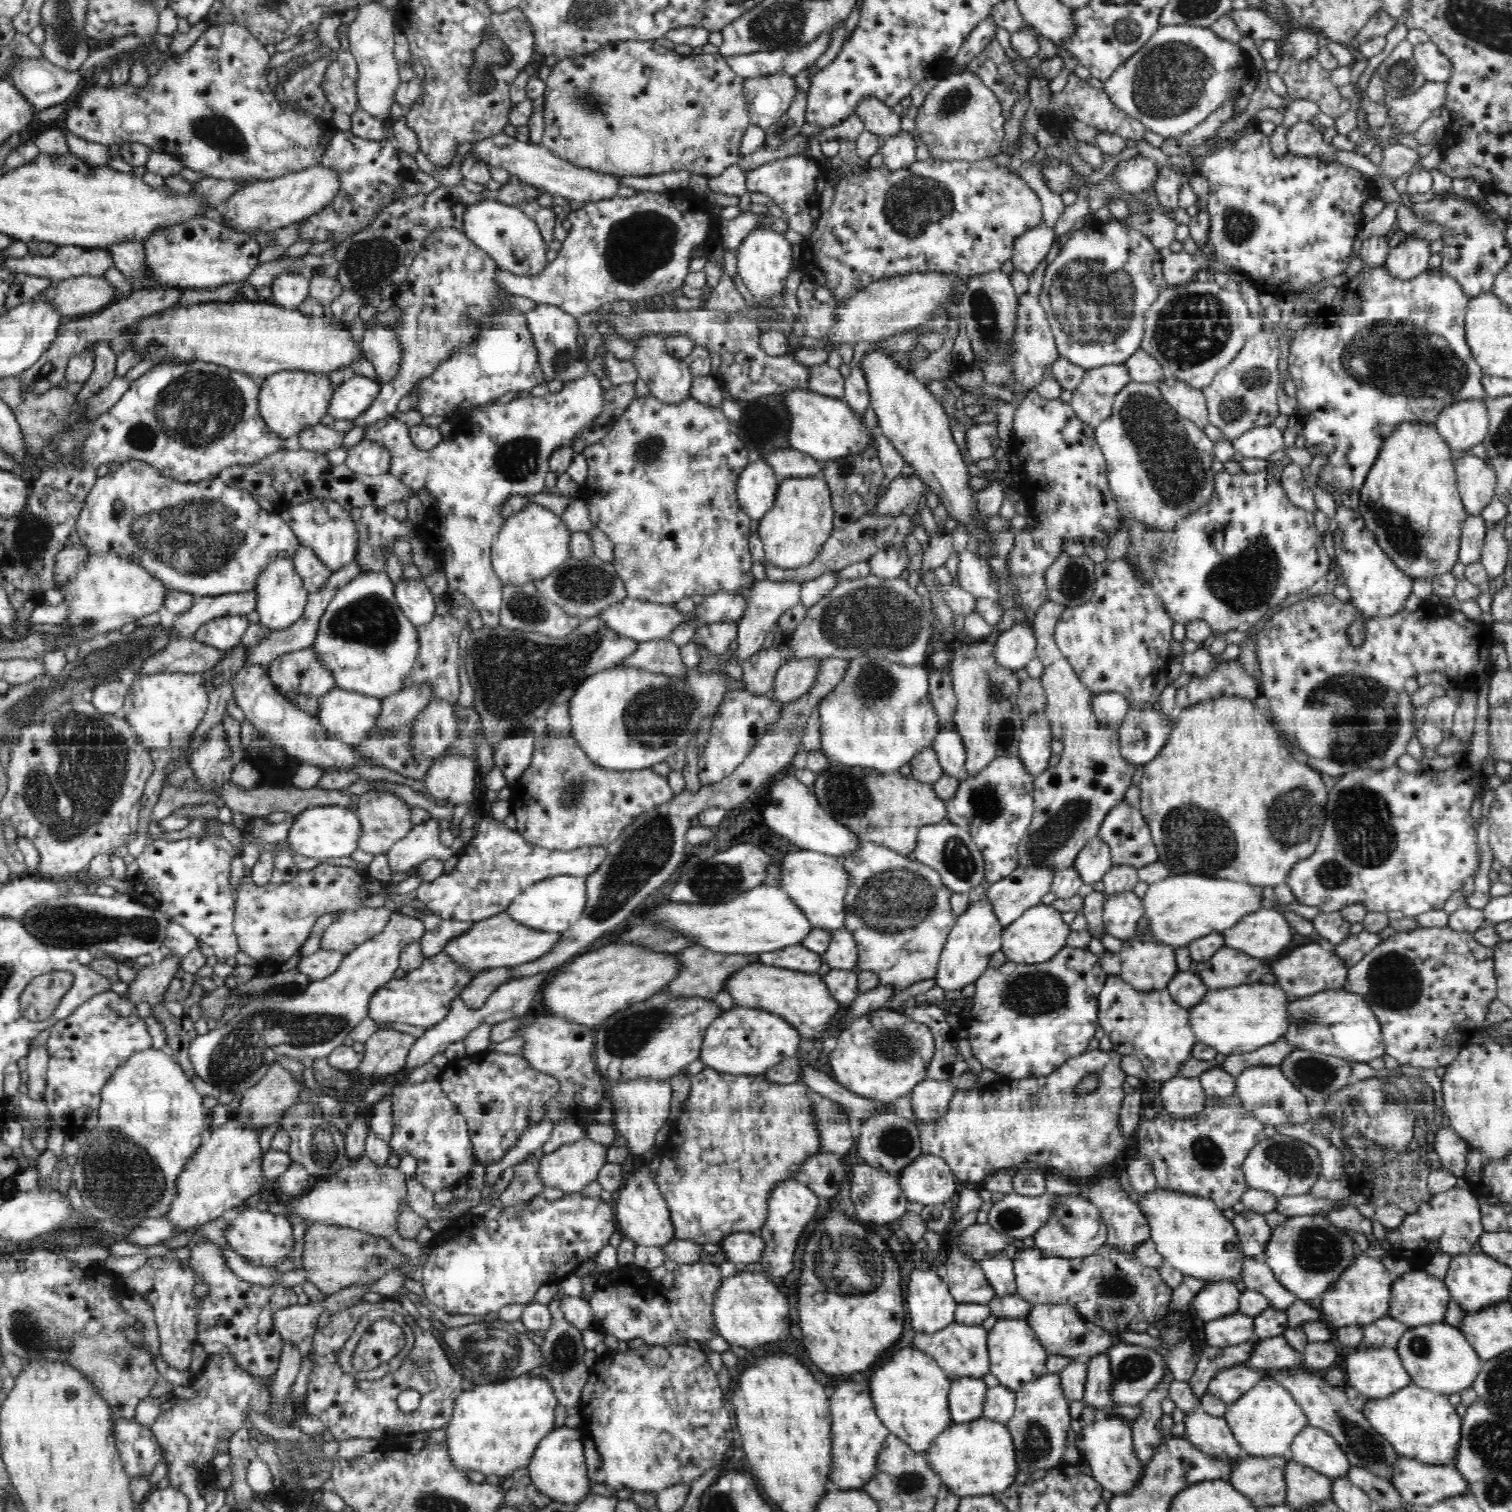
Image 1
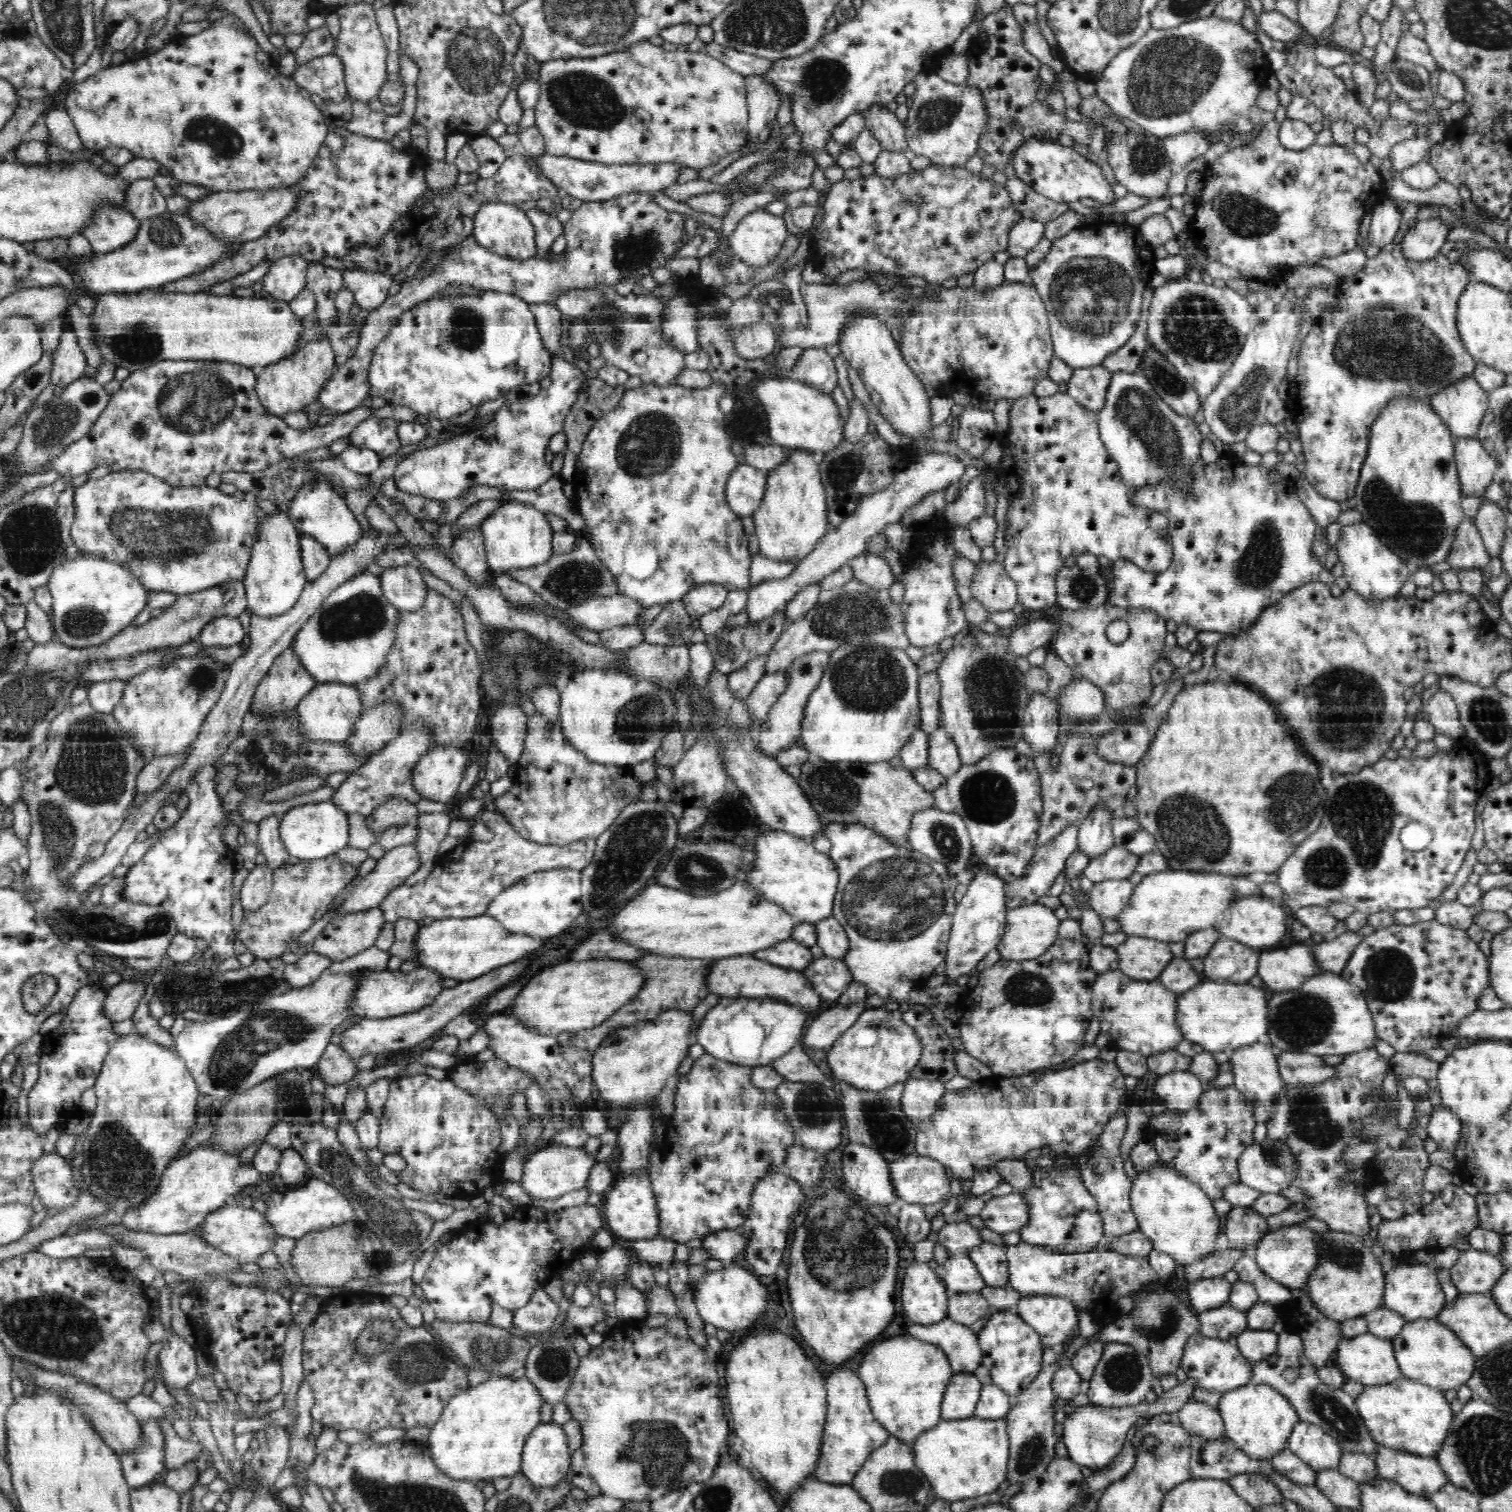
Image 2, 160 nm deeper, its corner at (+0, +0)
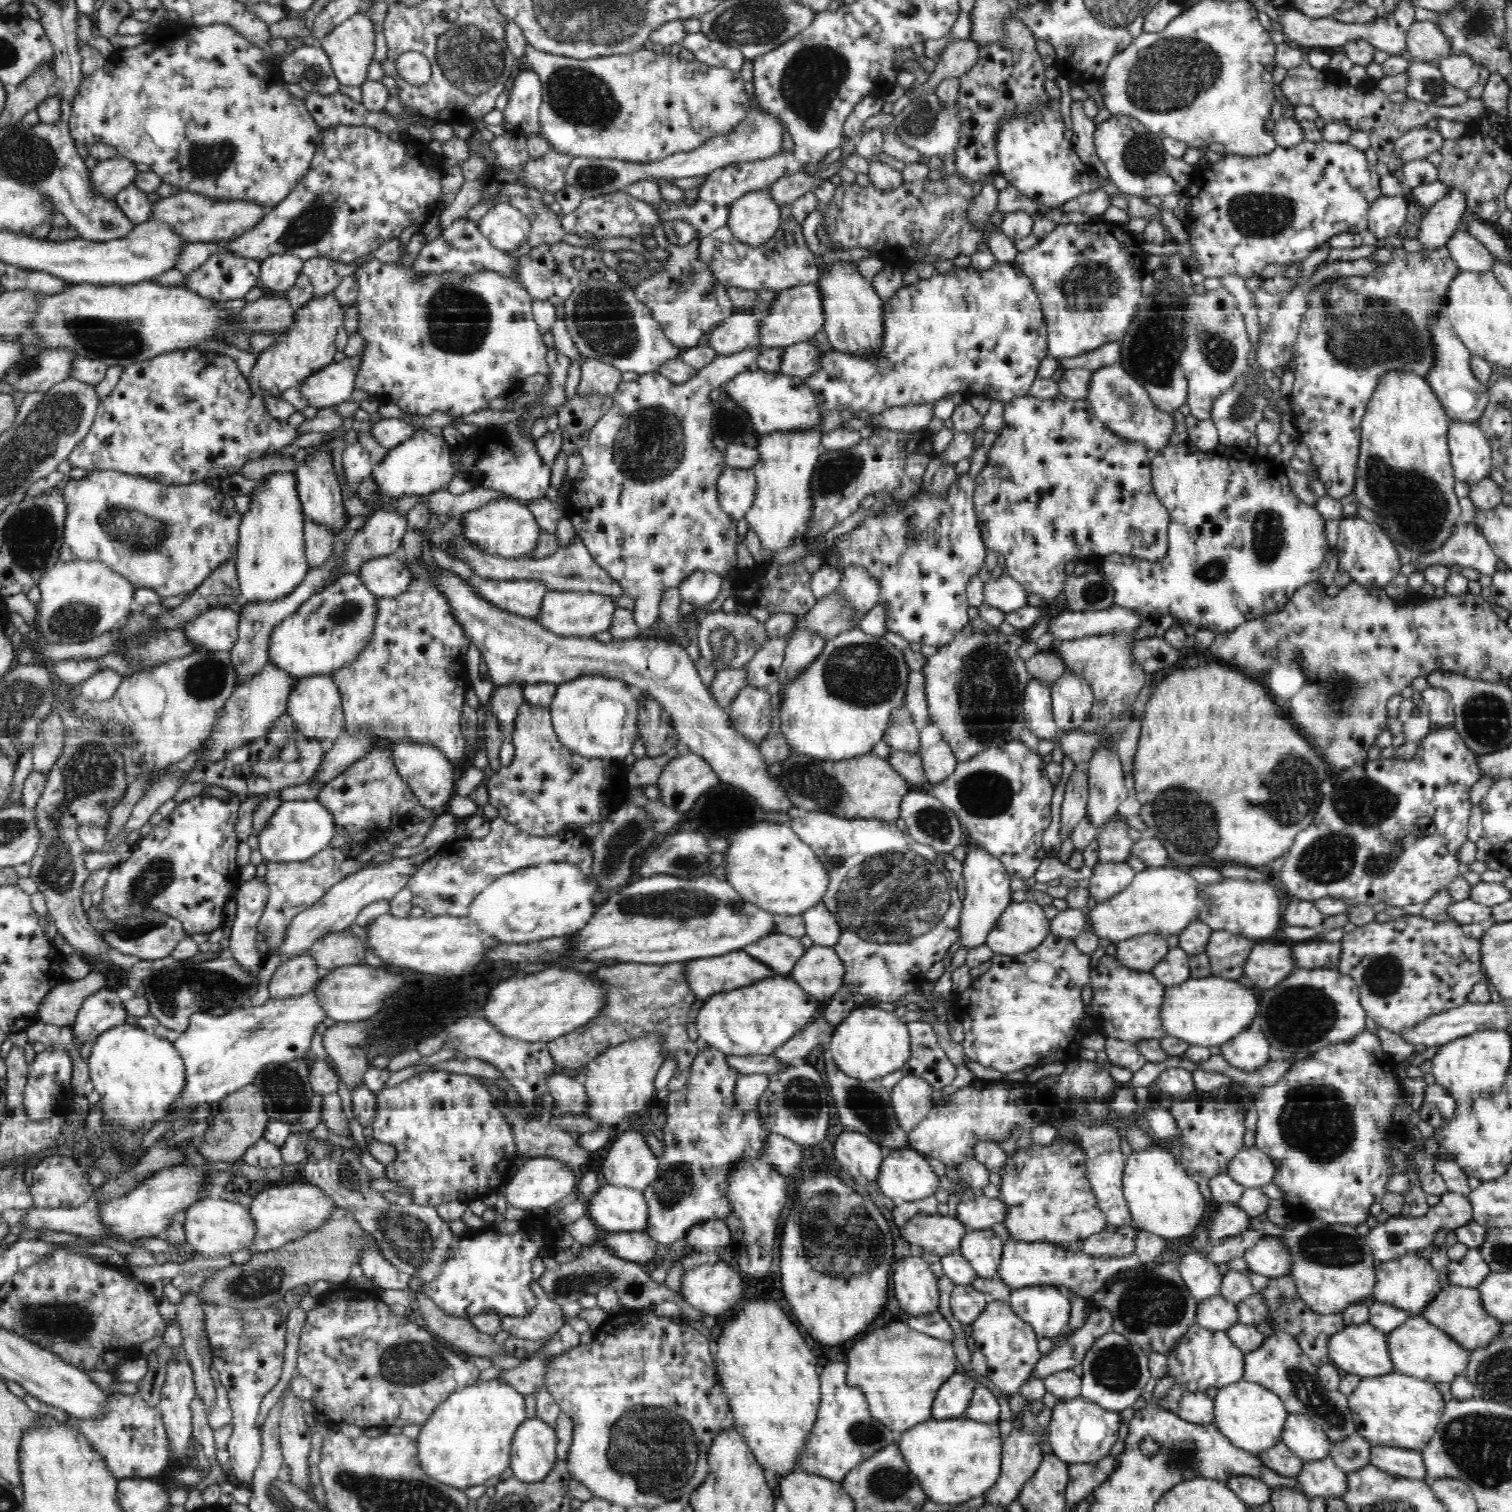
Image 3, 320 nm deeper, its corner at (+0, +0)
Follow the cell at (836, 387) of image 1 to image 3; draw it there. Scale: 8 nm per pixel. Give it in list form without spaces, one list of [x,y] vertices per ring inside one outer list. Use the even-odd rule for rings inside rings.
[[[809,341],[799,342],[783,349],[784,356],[779,370],[782,375],[796,376],[804,380],[810,378],[820,368],[820,358],[824,352]]]

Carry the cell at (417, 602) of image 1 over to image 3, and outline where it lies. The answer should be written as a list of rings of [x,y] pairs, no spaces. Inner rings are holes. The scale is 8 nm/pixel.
[[[396,554],[367,560],[356,573],[377,597],[397,597],[414,579],[405,560]]]

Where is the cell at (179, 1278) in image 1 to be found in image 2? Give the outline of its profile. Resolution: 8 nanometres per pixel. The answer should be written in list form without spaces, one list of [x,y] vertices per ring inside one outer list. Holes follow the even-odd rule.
[[[172,1334],[166,1342],[161,1344],[159,1362],[161,1364],[161,1376],[167,1384],[169,1392],[176,1388],[184,1388],[196,1380],[196,1355],[193,1345],[184,1342],[184,1339]]]

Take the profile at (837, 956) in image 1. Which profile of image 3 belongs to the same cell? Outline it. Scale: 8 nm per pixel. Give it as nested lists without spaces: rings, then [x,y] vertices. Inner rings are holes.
[[[823,900],[805,910],[802,915],[806,934],[814,945],[832,948],[837,945],[842,929],[839,927],[839,920],[836,920]]]

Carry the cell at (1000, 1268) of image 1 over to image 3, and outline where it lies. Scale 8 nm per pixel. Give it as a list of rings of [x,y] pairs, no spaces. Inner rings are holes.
[[[991,1228],[969,1230],[961,1240],[959,1251],[980,1277],[999,1278],[1004,1241]]]

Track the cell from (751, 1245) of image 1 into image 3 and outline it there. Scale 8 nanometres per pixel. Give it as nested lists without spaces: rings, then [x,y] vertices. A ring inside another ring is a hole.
[[[708,1220],[685,1236],[688,1247],[696,1252],[716,1254],[730,1244],[731,1232],[723,1220]]]

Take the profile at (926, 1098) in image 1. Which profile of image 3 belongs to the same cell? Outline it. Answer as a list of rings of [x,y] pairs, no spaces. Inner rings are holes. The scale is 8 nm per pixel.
[[[904,1075],[891,1088],[892,1106],[901,1130],[909,1133],[935,1107],[928,1081]]]

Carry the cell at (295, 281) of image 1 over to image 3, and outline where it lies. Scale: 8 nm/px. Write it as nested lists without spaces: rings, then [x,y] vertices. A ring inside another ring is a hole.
[[[274,255],[260,263],[260,282],[266,290],[274,295],[285,296],[296,286],[303,274],[304,260],[293,255]]]

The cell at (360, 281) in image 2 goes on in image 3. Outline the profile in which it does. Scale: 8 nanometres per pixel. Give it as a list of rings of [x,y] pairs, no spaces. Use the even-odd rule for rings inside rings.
[[[376,259],[360,266],[354,273],[358,283],[358,296],[356,303],[358,308],[353,311],[358,317],[358,333],[366,341],[365,349],[361,358],[361,370],[358,378],[355,380],[355,388],[364,390],[374,396],[381,403],[394,403],[404,412],[413,415],[429,415],[434,411],[442,411],[453,417],[461,417],[465,414],[472,414],[490,408],[490,402],[497,399],[500,394],[511,392],[515,386],[520,385],[524,379],[535,375],[550,375],[550,366],[547,364],[548,348],[543,341],[543,333],[534,320],[532,312],[533,298],[519,284],[512,283],[502,275],[484,271],[471,278],[464,278],[460,275],[436,275],[428,278],[415,278],[412,275],[413,266],[406,268],[404,264],[383,264]]]

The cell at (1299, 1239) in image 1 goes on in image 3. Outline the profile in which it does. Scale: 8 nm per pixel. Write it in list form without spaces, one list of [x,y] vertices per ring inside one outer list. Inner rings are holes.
[[[1264,1236],[1248,1252],[1241,1257],[1252,1272],[1269,1278],[1278,1279],[1290,1275],[1295,1264],[1291,1248],[1284,1238]]]

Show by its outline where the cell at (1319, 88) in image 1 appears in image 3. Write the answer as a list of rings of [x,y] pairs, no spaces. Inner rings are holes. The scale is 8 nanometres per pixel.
[[[1304,55],[1304,60],[1300,66],[1287,70],[1287,75],[1280,86],[1287,101],[1292,105],[1306,104],[1312,106],[1326,123],[1342,121],[1353,131],[1363,130],[1366,132],[1369,136],[1371,147],[1376,151],[1378,160],[1382,164],[1386,164],[1389,174],[1392,175],[1396,170],[1403,170],[1405,162],[1394,153],[1394,147],[1395,140],[1399,139],[1405,132],[1423,127],[1434,118],[1446,118],[1468,123],[1469,120],[1478,118],[1486,110],[1482,98],[1469,98],[1464,104],[1447,107],[1418,102],[1406,95],[1406,100],[1402,104],[1397,104],[1390,100],[1388,93],[1384,93],[1378,87],[1366,91],[1361,88],[1354,89],[1346,83],[1333,82],[1329,72],[1312,68],[1306,59],[1306,55]]]

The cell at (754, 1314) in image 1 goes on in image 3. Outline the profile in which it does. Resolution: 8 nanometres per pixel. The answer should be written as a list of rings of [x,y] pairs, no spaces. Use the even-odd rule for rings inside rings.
[[[714,1260],[710,1264],[699,1264],[694,1269],[685,1271],[683,1274],[681,1296],[692,1304],[694,1308],[710,1314],[712,1317],[720,1314],[728,1314],[730,1310],[740,1306],[744,1300],[744,1282],[738,1272],[734,1272],[727,1262]]]

